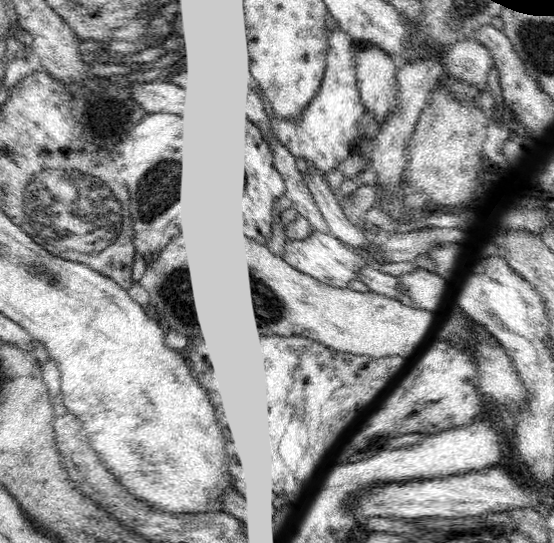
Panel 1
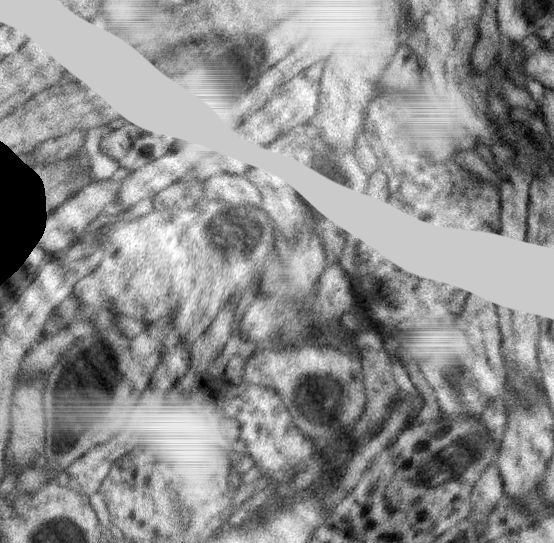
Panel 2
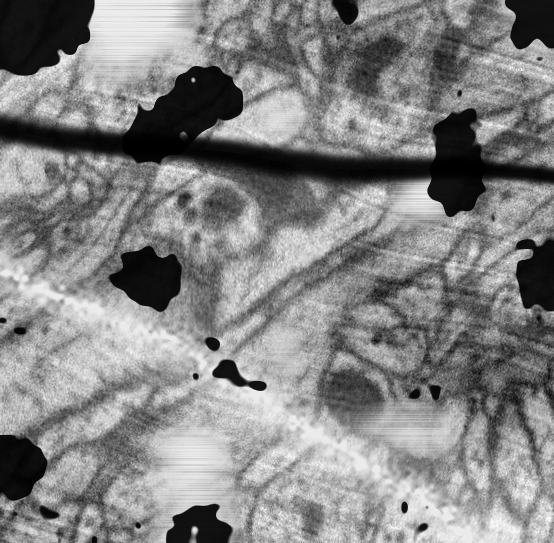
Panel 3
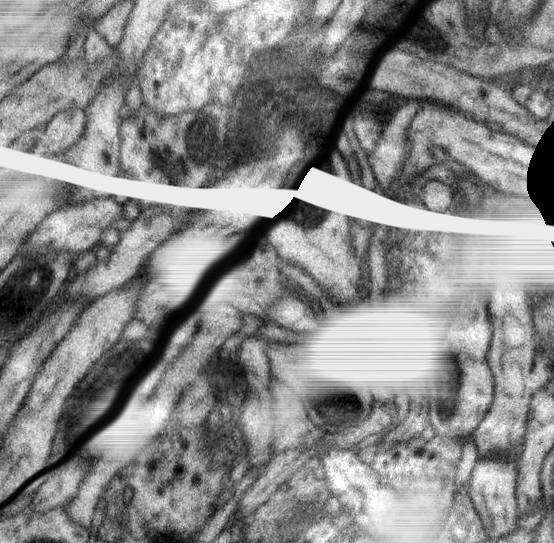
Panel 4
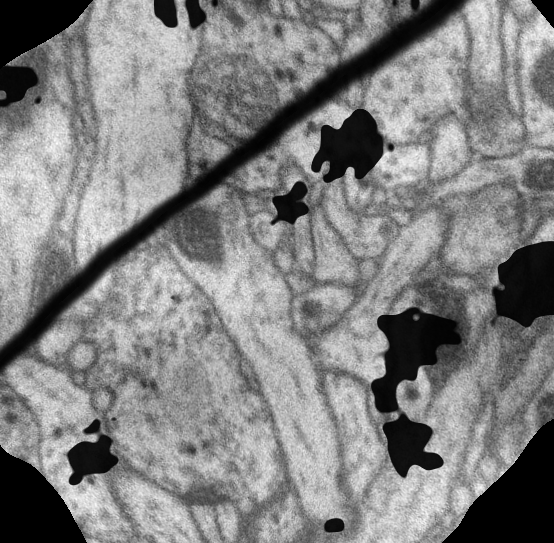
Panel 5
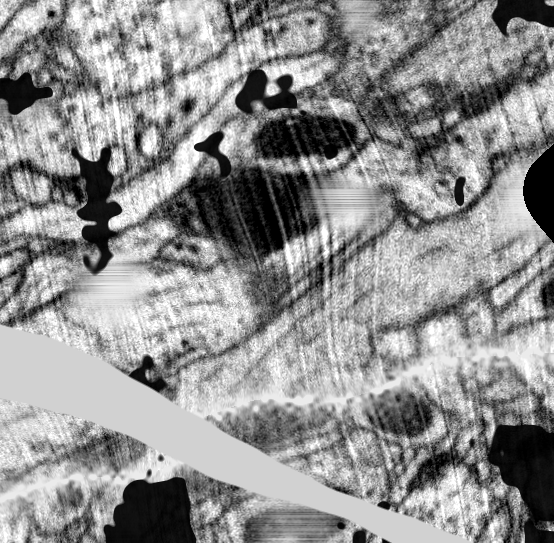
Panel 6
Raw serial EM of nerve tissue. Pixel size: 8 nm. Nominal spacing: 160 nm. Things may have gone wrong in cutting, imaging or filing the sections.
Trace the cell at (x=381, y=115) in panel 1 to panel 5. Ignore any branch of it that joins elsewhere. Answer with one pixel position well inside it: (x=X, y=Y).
(x=449, y=154)

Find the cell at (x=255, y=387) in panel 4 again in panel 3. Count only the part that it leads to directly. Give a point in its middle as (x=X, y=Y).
(x=277, y=459)

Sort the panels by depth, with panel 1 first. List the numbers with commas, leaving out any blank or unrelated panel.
1, 5, 2, 4, 3, 6

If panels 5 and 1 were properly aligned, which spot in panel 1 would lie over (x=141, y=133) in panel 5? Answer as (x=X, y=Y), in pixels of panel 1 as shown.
(x=64, y=304)

